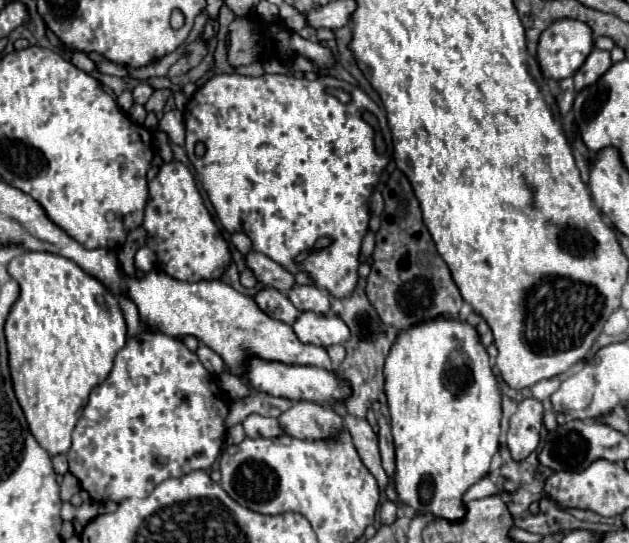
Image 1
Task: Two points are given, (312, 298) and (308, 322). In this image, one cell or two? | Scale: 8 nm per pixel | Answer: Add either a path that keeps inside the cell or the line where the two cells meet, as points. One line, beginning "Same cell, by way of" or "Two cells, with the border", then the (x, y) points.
Two cells, with the border (302, 312), (312, 311), (317, 312), (318, 314), (329, 313)

